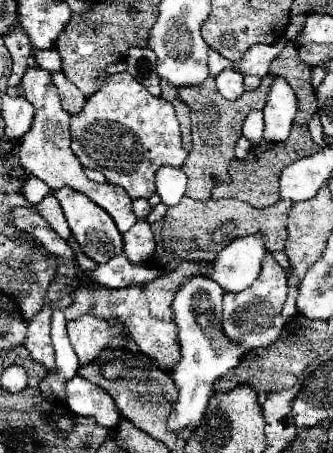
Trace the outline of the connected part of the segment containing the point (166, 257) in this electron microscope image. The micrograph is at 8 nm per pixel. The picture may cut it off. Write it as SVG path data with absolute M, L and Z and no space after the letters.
M183 197L177 205L169 207L167 215L153 223L153 239L157 243L155 253L151 255L149 263L155 265L157 269L169 269L171 261L213 261L217 253L225 245L215 245L213 243L213 233L223 225L223 223L235 223L235 237L245 237L245 235L255 235L263 233L265 235L265 249L269 253L273 251L283 251L283 243L287 237L287 211L293 203L287 201L277 201L271 207L265 209L255 209L243 201L237 199L207 199L207 201L197 201L191 197Z

